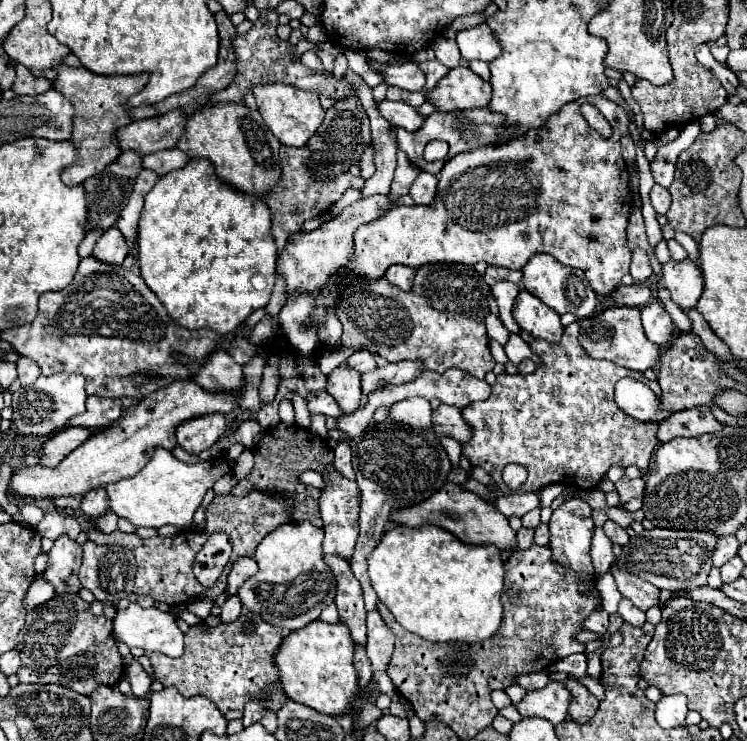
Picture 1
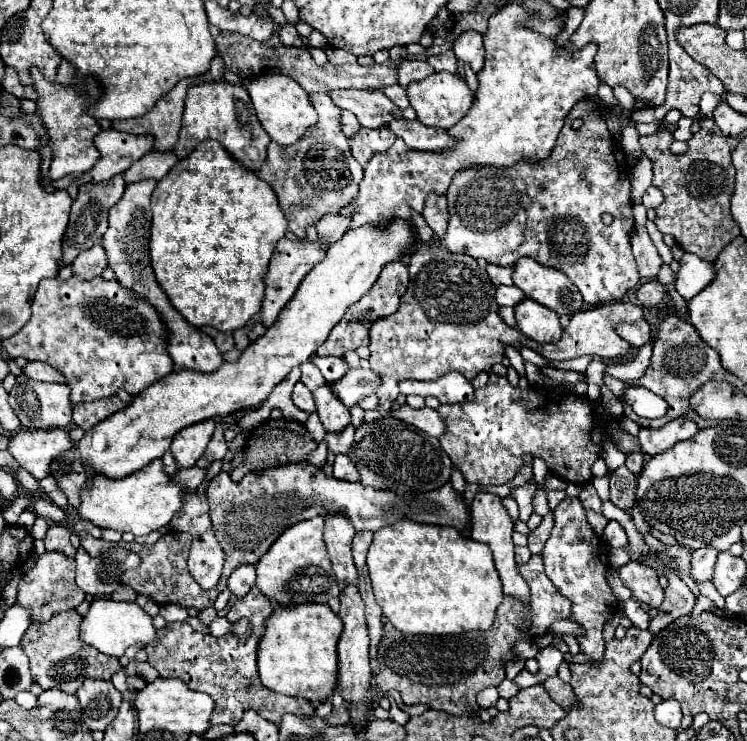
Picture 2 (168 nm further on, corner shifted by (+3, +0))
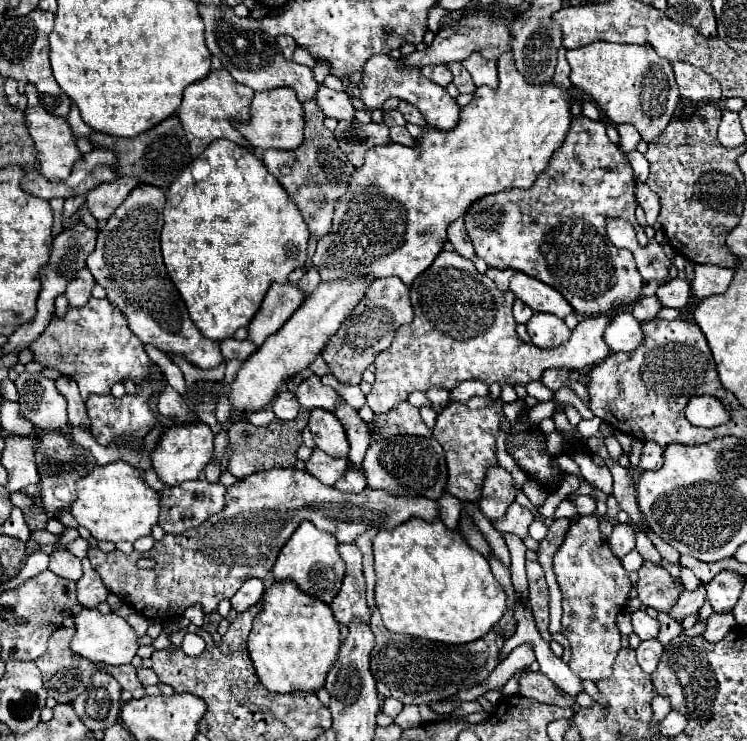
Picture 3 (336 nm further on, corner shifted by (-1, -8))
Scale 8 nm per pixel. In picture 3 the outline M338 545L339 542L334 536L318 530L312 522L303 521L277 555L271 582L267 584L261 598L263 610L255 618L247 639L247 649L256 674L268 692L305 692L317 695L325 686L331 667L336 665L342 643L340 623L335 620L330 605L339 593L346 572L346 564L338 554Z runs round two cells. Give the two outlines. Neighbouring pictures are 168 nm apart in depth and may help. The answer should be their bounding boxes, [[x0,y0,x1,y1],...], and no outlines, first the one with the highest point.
[[271,521,346,605],[247,582,341,694]]

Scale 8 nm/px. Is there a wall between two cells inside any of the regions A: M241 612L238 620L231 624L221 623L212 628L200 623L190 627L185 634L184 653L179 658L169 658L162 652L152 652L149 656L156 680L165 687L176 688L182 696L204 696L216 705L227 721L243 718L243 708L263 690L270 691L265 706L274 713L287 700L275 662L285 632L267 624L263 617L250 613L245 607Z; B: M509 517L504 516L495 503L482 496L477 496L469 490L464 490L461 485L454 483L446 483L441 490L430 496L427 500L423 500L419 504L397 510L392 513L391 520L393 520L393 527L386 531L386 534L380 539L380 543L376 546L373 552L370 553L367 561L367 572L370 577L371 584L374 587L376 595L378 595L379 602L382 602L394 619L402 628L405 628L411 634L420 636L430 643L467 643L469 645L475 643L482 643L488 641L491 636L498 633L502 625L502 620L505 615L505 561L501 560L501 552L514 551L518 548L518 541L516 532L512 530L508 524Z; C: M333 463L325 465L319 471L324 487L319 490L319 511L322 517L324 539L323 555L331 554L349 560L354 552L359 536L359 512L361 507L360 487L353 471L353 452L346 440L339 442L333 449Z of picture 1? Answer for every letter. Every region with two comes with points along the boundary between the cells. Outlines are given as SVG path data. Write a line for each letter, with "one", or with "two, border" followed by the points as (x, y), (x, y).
A: one
B: two, border (394, 524), (416, 527), (435, 525), (451, 532), (464, 543), (491, 544), (501, 551)
C: two, border (333, 463), (332, 465), (346, 478), (354, 479)

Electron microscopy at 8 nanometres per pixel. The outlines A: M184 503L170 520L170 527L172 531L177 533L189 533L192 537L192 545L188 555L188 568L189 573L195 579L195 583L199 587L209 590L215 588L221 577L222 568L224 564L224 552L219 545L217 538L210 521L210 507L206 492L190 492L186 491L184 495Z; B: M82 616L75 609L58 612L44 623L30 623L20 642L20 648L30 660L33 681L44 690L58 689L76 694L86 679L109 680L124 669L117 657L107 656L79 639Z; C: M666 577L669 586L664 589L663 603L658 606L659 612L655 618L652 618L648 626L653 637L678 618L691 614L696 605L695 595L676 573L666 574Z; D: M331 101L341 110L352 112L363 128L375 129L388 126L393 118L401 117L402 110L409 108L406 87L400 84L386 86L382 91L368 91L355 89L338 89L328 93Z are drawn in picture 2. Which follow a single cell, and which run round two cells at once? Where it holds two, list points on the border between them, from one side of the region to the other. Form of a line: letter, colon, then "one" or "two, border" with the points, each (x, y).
A: one
B: one
C: one
D: two, border (382, 91), (391, 101), (401, 111)

